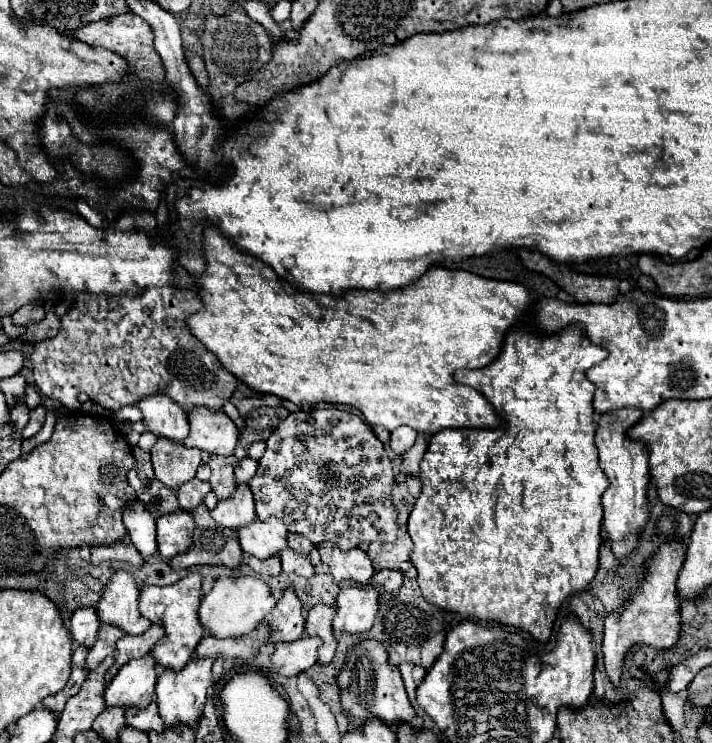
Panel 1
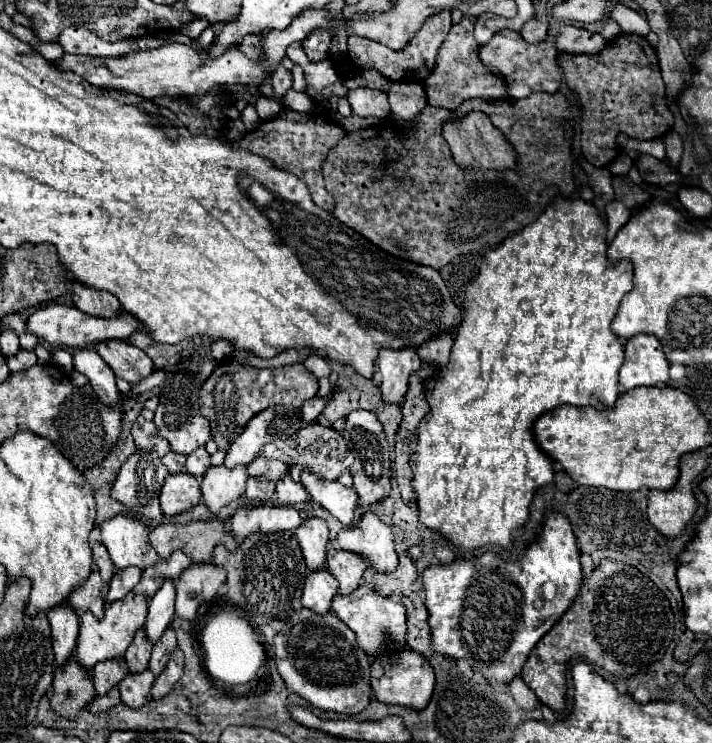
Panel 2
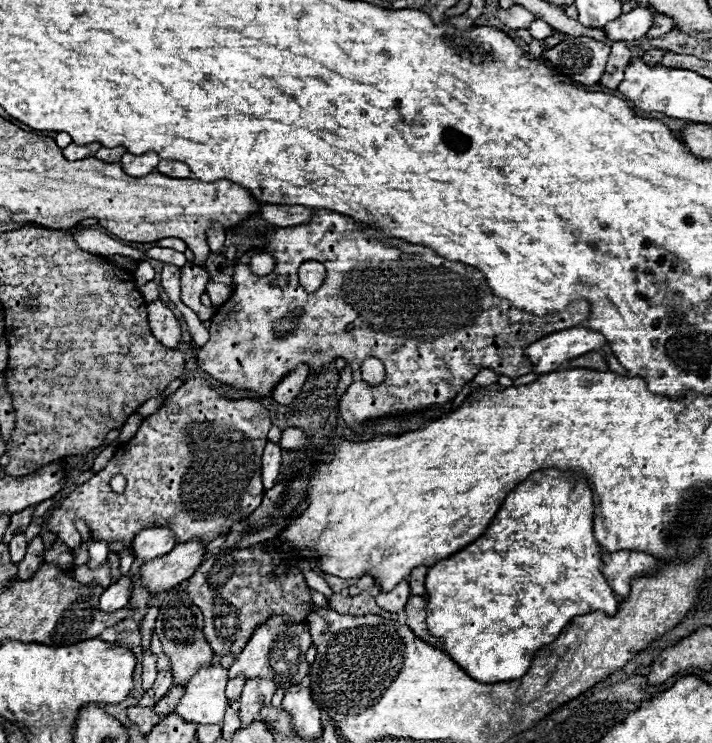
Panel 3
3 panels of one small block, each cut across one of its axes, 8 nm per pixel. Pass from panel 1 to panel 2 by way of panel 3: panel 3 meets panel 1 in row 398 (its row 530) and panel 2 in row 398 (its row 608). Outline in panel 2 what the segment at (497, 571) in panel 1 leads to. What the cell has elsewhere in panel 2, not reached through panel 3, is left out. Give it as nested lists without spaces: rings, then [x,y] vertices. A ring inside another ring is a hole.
[[[558,198],[552,202],[546,212],[534,222],[522,228],[522,232],[510,234],[498,248],[486,252],[480,274],[474,280],[472,286],[468,286],[464,294],[464,312],[462,322],[458,326],[450,362],[446,364],[446,372],[442,378],[438,378],[428,390],[426,398],[430,404],[430,412],[418,426],[418,446],[416,454],[410,458],[410,468],[414,472],[414,492],[420,508],[420,520],[424,526],[440,532],[446,540],[450,540],[456,546],[462,548],[480,548],[480,546],[502,546],[508,548],[512,544],[512,530],[522,528],[528,520],[528,506],[532,502],[534,492],[550,484],[554,480],[552,460],[536,446],[532,438],[532,424],[538,416],[542,416],[546,410],[558,408],[562,404],[570,406],[612,406],[618,398],[618,370],[624,362],[624,344],[622,340],[612,332],[610,322],[616,316],[616,310],[620,306],[620,300],[624,294],[632,290],[632,264],[628,260],[622,260],[618,264],[612,264],[606,256],[608,244],[606,244],[606,222],[600,218],[600,212],[592,202],[586,202],[582,198]]]

